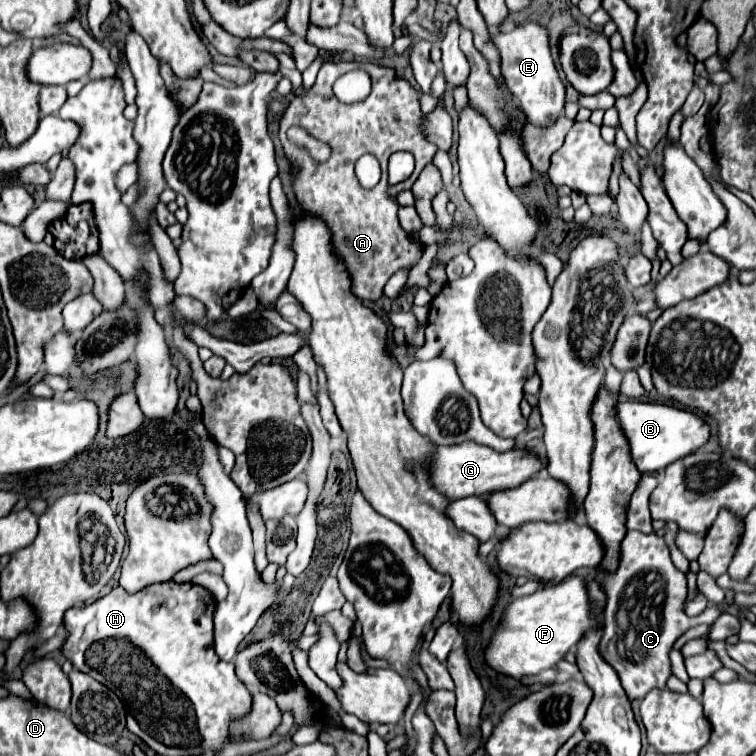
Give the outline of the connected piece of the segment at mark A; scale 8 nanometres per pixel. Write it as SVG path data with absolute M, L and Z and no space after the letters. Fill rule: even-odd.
M338 60L322 64L314 86L306 92L306 96L294 98L280 118L280 142L290 162L290 168L294 170L292 174L294 198L298 200L298 206L304 212L326 222L332 236L332 244L336 244L334 252L344 260L344 266L350 268L348 274L352 280L352 292L362 300L372 300L372 302L378 300L382 296L382 288L388 282L388 278L398 268L412 268L422 254L422 246L410 242L408 234L402 230L398 222L398 202L396 202L396 194L400 190L411 189L418 174L426 164L432 162L438 150L422 134L420 124L424 124L424 112L420 110L418 98L420 92L414 90L406 78L396 76L394 68L380 66L368 60ZM356 68L362 68L370 74L372 92L362 102L340 104L334 98L332 84L342 74ZM290 126L300 126L310 136L326 142L332 150L330 158L318 164L308 156L306 150L290 144L286 138ZM396 150L414 154L416 168L410 178L402 180L396 186L388 186L386 180L388 158ZM366 152L374 154L382 168L380 182L370 190L362 188L354 174L356 160Z

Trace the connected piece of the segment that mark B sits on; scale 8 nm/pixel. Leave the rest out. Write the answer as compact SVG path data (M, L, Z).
M626 400L626 402L618 402L614 410L620 430L628 440L632 462L640 472L662 470L674 460L688 456L690 452L696 452L708 440L708 426L700 416L670 404Z

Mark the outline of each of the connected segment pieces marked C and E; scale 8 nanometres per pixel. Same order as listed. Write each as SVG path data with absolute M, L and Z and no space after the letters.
M628 530L626 538L622 540L622 558L614 574L598 574L598 580L604 586L604 592L608 596L606 610L604 610L604 636L600 642L602 656L616 668L622 688L626 690L630 700L644 698L652 688L666 688L666 680L672 676L670 670L670 650L676 638L680 638L688 628L698 624L711 625L723 612L726 606L707 607L698 616L688 616L684 612L684 604L688 598L688 586L682 572L672 564L670 550L666 542L652 534L642 534L636 530Z
M526 22L522 26L516 26L512 32L506 32L506 30L496 32L492 36L492 42L500 50L502 74L504 74L506 86L520 100L526 120L540 128L552 126L554 120L562 116L566 100L564 100L564 84L550 56L546 30L534 22Z

